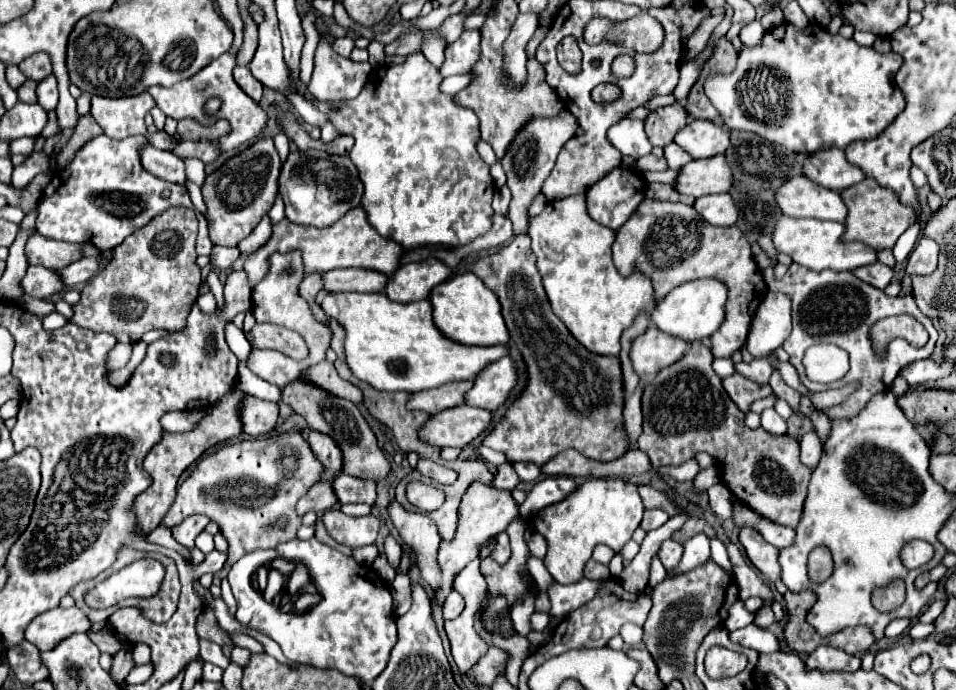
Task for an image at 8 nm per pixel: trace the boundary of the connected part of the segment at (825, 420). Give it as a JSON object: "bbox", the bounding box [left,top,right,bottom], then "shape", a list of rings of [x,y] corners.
{"bbox":[811,411,831,443],"shape":[[[815,411],[815,413],[811,415],[811,421],[813,421],[813,425],[815,425],[815,431],[819,433],[821,441],[825,443],[825,437],[829,435],[829,429],[831,429],[831,419],[829,419],[825,413],[821,413],[821,411]]]}

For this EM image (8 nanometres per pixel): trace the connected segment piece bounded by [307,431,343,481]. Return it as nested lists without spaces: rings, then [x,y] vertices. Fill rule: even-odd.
[[[311,431],[307,441],[323,465],[321,481],[333,481],[335,475],[341,471],[341,465],[343,465],[341,463],[341,449],[337,447],[337,443],[329,435],[323,435],[317,431]]]

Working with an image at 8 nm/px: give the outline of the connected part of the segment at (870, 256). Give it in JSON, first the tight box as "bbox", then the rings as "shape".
{"bbox":[773,217,877,271],"shape":[[[781,217],[773,229],[773,245],[777,253],[787,253],[795,263],[809,267],[813,271],[835,269],[835,271],[853,271],[863,265],[871,265],[877,261],[877,253],[865,243],[843,243],[839,237],[843,235],[845,225],[835,221],[817,221],[817,219],[793,219]]]}

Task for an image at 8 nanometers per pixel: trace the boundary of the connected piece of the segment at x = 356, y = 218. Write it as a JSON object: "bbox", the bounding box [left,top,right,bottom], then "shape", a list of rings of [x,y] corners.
{"bbox":[245,207,403,289],"shape":[[[361,207],[351,209],[345,217],[341,217],[337,223],[333,223],[331,227],[325,227],[325,229],[301,227],[301,225],[295,225],[295,223],[283,219],[281,223],[273,225],[273,233],[271,233],[271,239],[267,241],[267,245],[263,245],[259,251],[249,255],[245,261],[247,279],[249,279],[251,289],[265,277],[265,273],[269,273],[269,257],[273,253],[287,253],[291,249],[301,251],[303,265],[305,265],[305,277],[311,275],[311,271],[325,273],[325,271],[331,271],[337,267],[365,267],[365,269],[375,269],[385,275],[391,275],[399,267],[399,257],[403,253],[403,247],[399,243],[375,233],[375,229],[367,223],[367,215]]]}

